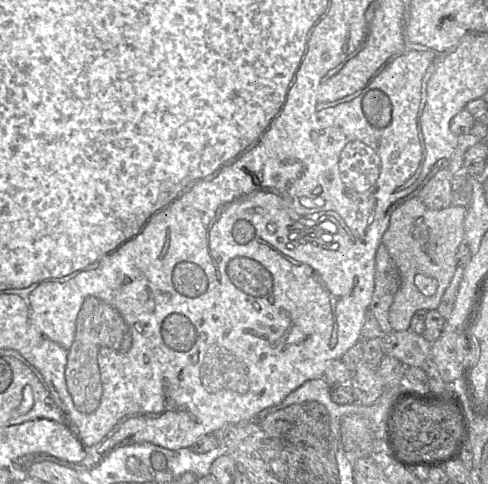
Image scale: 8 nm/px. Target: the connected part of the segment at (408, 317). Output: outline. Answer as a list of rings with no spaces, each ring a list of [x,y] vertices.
[[[417,195],[392,212],[381,243],[400,274],[400,287],[389,310],[393,331],[410,330],[412,317],[418,310],[437,310],[457,269],[457,252],[464,242],[466,213],[467,207],[455,205],[431,210]]]

